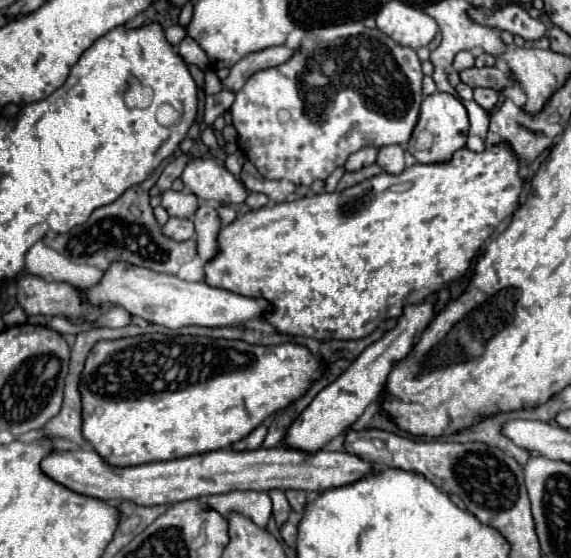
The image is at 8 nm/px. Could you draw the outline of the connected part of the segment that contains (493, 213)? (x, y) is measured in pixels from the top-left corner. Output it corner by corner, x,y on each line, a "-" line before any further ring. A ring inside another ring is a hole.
500,143
496,151
484,149
482,153
474,153
470,149
458,149
452,157
452,161
446,163
434,163
434,165
422,165
414,163
412,167
404,169
400,175
390,175
390,173
380,173
368,181
362,181
354,187
348,187
344,191
334,191
334,193
318,193
312,197
302,197
296,201
286,201
278,203
276,207
262,207
256,211
248,211
246,215
238,217
234,223
224,227
220,231
220,253
208,261
206,265
206,283
216,285
246,297
268,297
268,301
276,301
276,313
268,317
268,323
272,323
280,333
288,335
302,335
302,337
312,337
318,341
330,341
330,339
360,339
370,335
376,329
376,319
386,321
386,319
396,319
402,315
402,309
406,305
418,305
422,303
428,295
438,293
444,285
452,281
460,281
476,251
484,245
484,241
494,233
494,229
508,217
514,215
514,211
520,207
520,195
524,191
524,179
520,177
520,163
518,157
514,155
512,147
508,143

